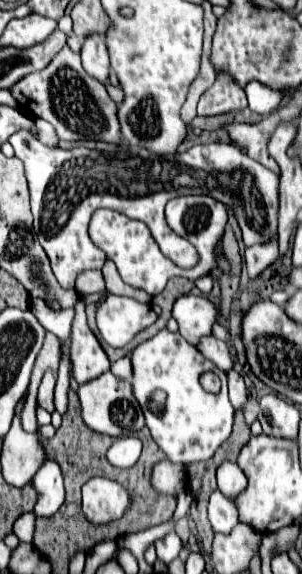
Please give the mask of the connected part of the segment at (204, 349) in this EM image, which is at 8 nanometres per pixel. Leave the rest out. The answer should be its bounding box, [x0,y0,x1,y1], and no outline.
[200,338,234,372]

